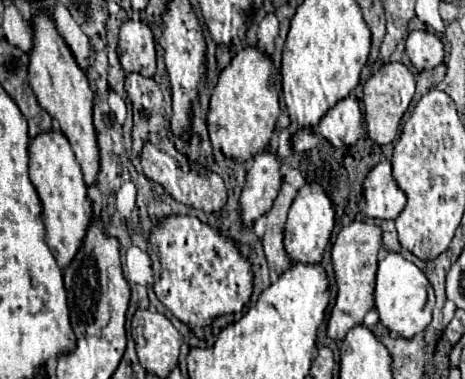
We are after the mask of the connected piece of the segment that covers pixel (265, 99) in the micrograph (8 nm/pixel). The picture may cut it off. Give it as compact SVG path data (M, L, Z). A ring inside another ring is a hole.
M248 45L238 51L232 57L230 65L220 73L218 85L210 99L208 131L212 145L220 147L226 157L246 161L270 143L276 119L280 115L278 89L274 85L274 77L276 69L270 55L266 55L256 45Z

